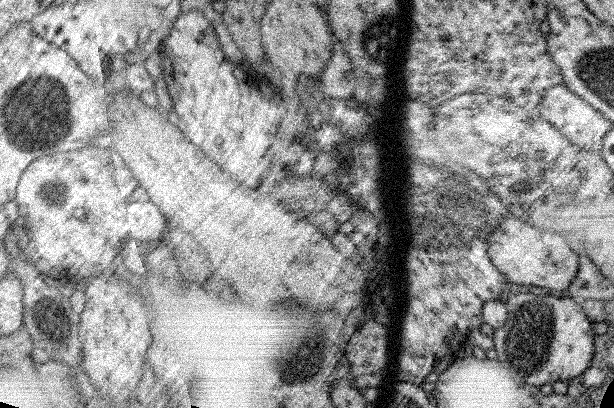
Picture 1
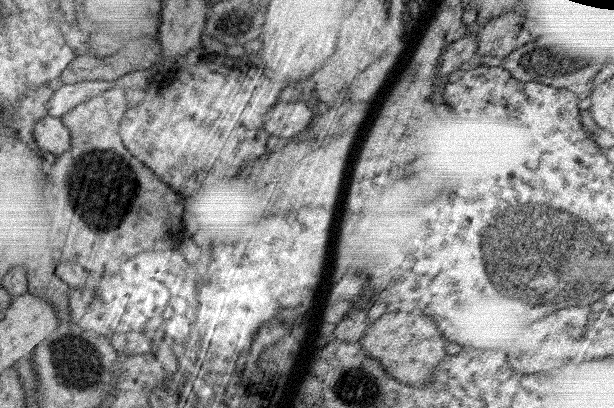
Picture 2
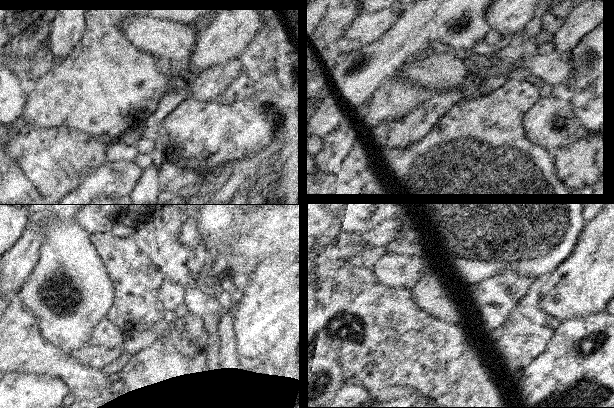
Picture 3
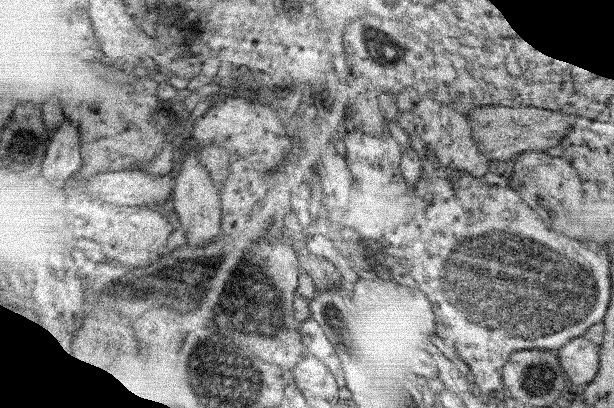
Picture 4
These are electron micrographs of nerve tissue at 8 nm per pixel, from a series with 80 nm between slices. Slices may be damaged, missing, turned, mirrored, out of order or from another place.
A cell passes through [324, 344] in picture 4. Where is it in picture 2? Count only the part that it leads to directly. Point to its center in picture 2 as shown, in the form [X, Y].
[530, 236]

